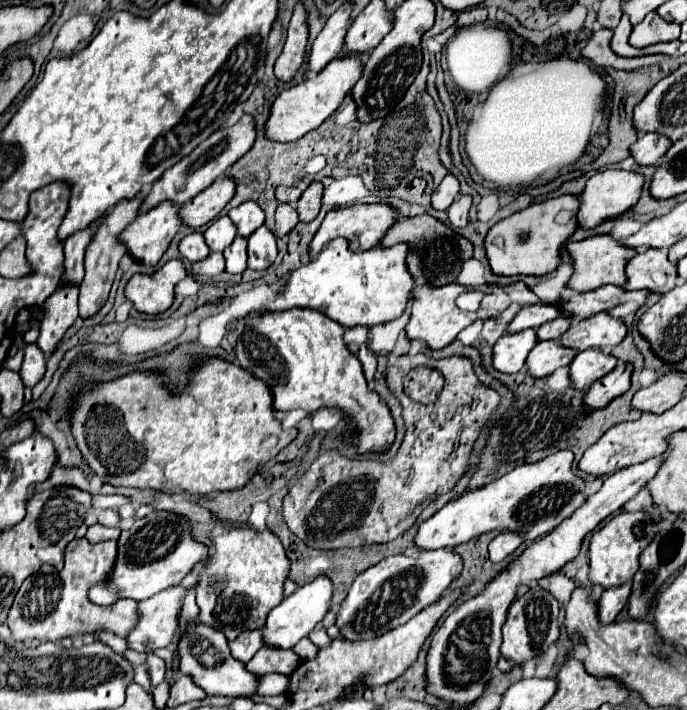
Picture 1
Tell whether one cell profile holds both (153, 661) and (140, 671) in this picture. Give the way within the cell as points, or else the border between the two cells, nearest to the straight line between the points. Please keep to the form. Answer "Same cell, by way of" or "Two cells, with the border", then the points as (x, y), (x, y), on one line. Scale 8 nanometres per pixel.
Two cells, with the border (146, 665), (151, 678), (152, 688)

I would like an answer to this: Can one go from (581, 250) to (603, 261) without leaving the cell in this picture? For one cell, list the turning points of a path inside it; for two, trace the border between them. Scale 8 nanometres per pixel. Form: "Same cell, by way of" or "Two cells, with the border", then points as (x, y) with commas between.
Same cell, by way of (591, 257)

